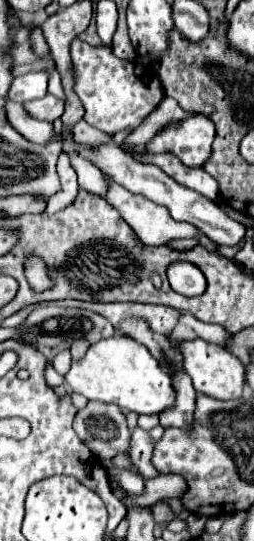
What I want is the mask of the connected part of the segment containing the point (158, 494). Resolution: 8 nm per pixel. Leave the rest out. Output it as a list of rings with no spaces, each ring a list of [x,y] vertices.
[[[160,475],[156,479],[146,479],[144,481],[144,493],[142,495],[134,495],[134,493],[126,493],[124,497],[128,499],[120,499],[124,503],[124,507],[132,507],[132,505],[154,505],[160,499],[172,499],[172,497],[180,497],[186,491],[186,481],[180,475]]]

